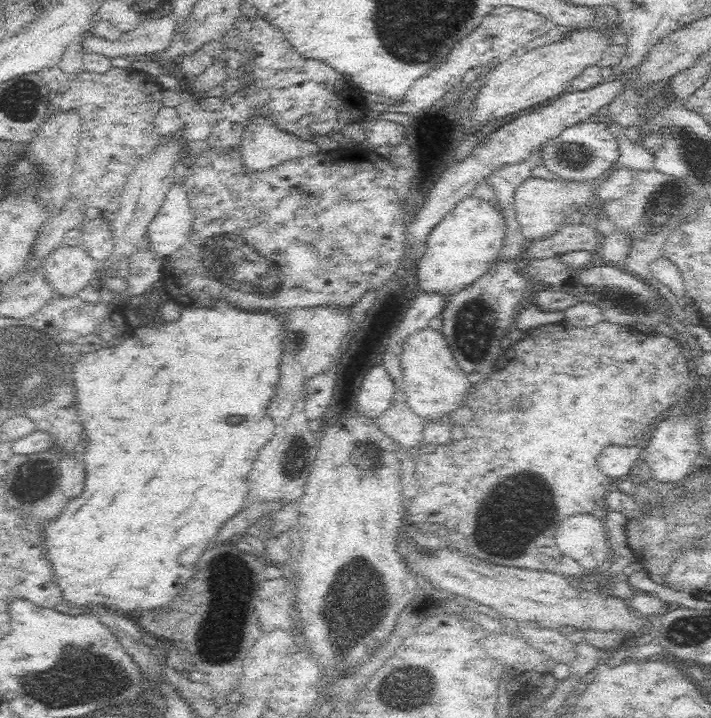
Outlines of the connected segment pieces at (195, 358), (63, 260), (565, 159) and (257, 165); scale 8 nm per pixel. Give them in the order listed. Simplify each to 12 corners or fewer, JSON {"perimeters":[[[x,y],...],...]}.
{"perimeters":[[[184,308],[73,364],[76,606],[150,610],[249,504],[282,324]],[[79,241],[46,260],[46,281],[59,296],[93,285],[101,263]],[[601,123],[574,124],[544,141],[560,179],[600,181],[619,157]],[[257,115],[243,130],[244,168],[268,170],[318,154],[302,140]]]}

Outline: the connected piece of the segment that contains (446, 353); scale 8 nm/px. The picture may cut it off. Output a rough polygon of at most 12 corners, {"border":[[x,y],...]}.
{"border":[[442,332],[406,338],[402,384],[424,420],[466,402],[470,386]]}

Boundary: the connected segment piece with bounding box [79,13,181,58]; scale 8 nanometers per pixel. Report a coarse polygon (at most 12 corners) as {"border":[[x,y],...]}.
{"border":[[171,13],[141,21],[115,42],[79,39],[83,53],[106,57],[161,53],[177,37]]}

